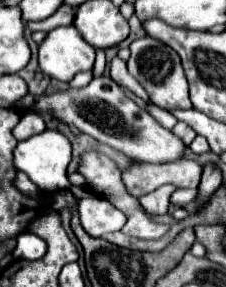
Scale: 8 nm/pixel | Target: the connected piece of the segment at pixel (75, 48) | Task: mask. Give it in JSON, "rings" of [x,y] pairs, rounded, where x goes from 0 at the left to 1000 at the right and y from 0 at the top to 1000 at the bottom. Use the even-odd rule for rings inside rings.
{"rings":[[[332,91],[243,98],[173,160],[173,230],[226,272],[305,286],[341,251],[403,244],[420,167],[394,160]]]}

